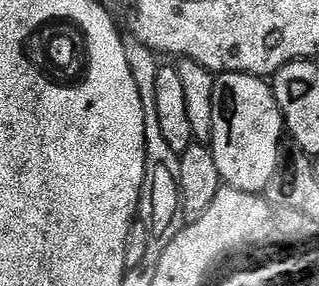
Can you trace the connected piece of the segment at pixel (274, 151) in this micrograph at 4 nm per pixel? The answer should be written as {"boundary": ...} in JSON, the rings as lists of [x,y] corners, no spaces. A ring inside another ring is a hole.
{"boundary":[[[224,72],[215,76],[215,85],[213,86],[213,134],[209,145],[213,158],[217,162],[217,170],[221,170],[221,178],[224,185],[229,188],[236,188],[242,192],[253,192],[256,194],[266,193],[269,186],[269,178],[273,178],[273,170],[277,170],[277,158],[279,149],[285,140],[285,129],[283,127],[283,115],[277,106],[274,87],[264,77],[251,76],[247,72]]]}

